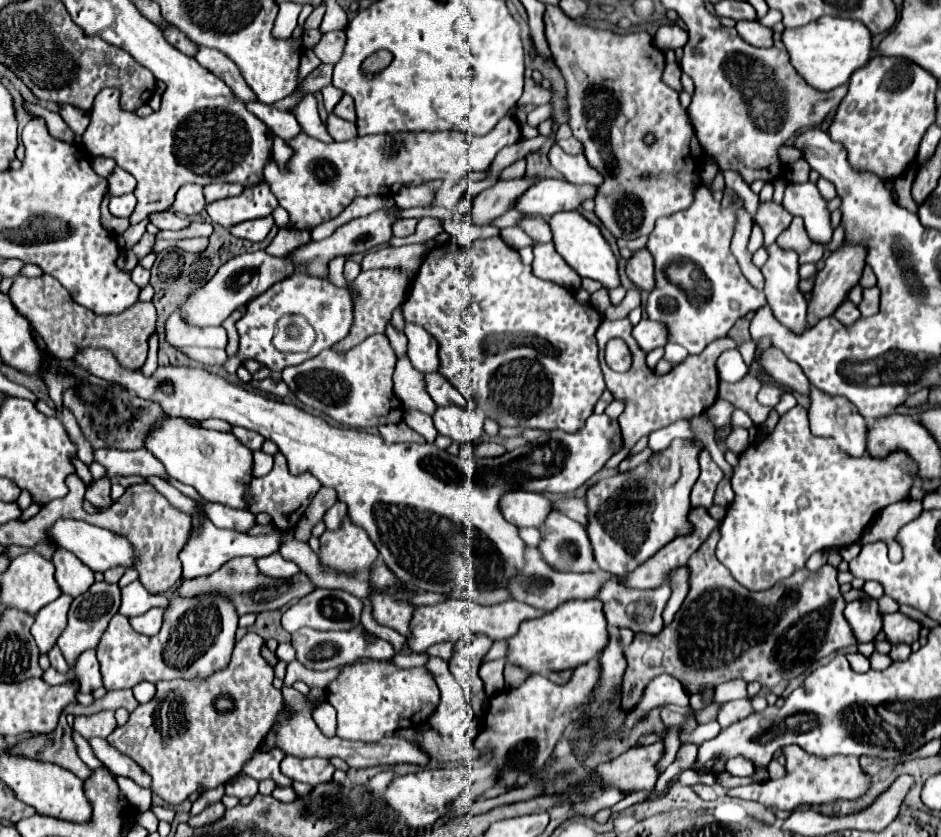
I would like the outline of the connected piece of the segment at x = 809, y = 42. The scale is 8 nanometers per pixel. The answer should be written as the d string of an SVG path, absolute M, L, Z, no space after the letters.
M824 16L818 22L800 28L786 28L782 42L786 44L794 68L816 90L832 90L848 84L850 74L862 68L872 54L872 34L864 28L864 24L848 18Z

